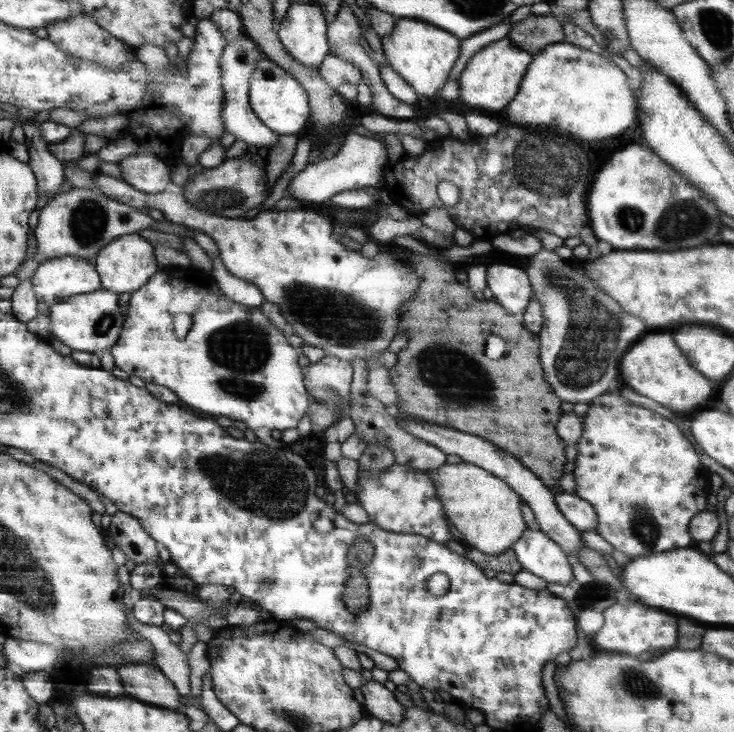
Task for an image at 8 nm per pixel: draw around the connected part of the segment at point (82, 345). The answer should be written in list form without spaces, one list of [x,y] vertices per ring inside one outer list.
[[[101,288],[88,295],[72,295],[64,302],[49,307],[48,333],[70,347],[72,351],[89,354],[109,351],[121,339],[121,332],[125,325],[125,314],[120,313],[118,299],[117,293],[110,292],[106,288]]]

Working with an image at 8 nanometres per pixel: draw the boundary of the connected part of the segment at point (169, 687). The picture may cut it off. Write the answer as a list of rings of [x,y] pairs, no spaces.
[[[124,663],[117,666],[117,671],[124,685],[125,696],[182,712],[179,709],[184,707],[180,703],[182,695],[156,666]]]

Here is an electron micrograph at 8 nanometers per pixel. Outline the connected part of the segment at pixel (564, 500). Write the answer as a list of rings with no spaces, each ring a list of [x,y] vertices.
[[[556,493],[555,501],[560,512],[566,520],[573,524],[579,531],[593,530],[597,527],[597,511],[589,501],[582,500],[582,497],[574,493]]]

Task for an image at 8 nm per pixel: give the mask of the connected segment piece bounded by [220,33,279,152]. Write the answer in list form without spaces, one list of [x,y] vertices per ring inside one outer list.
[[[246,34],[238,35],[235,41],[227,44],[220,58],[222,79],[224,79],[225,112],[224,125],[230,134],[238,140],[246,142],[255,151],[260,147],[268,148],[268,152],[277,144],[279,135],[272,132],[252,111],[249,101],[249,82],[258,68],[259,62],[266,58],[265,54],[250,40]]]

